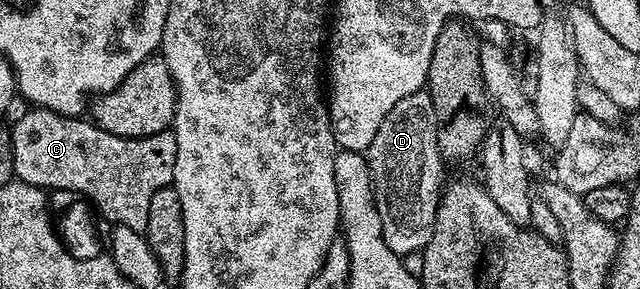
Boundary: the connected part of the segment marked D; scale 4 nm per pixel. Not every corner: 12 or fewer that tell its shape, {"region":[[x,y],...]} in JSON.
{"region":[[403,97],[367,152],[383,241],[435,229],[443,160],[431,97]]}

